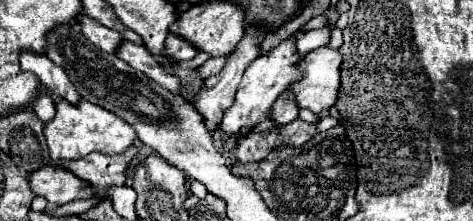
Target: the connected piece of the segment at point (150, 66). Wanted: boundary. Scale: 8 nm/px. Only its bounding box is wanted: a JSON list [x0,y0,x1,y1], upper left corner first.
[116,41,180,93]

